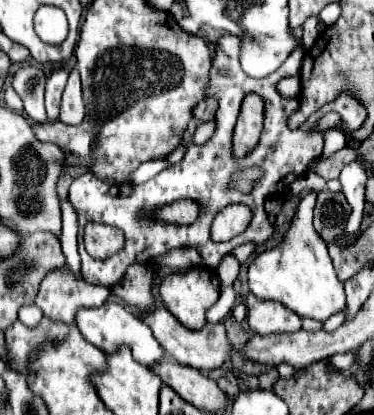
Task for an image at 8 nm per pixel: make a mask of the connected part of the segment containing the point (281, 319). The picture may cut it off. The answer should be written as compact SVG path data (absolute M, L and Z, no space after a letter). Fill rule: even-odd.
M253 293L247 297L247 323L259 335L287 333L301 329L301 317L275 301L261 301Z

